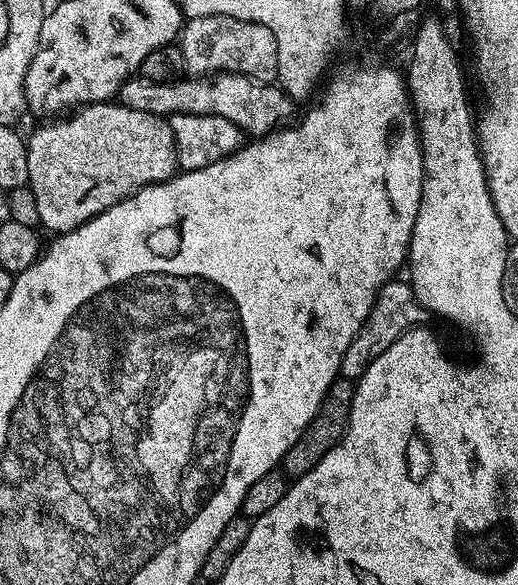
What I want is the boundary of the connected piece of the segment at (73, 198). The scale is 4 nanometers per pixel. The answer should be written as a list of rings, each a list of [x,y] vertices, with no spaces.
[[[105,101],[81,106],[75,113],[57,119],[60,119],[57,123],[33,129],[32,136],[27,136],[25,153],[29,166],[27,186],[31,188],[37,202],[39,226],[49,227],[52,233],[63,233],[80,227],[106,208],[127,199],[137,189],[172,178],[177,170],[172,130],[159,115],[123,107],[118,101]]]

